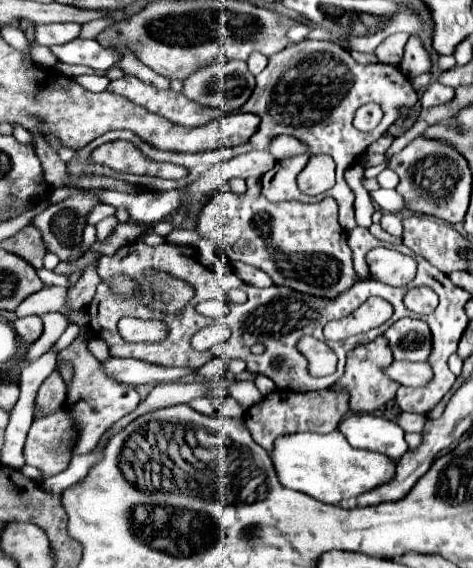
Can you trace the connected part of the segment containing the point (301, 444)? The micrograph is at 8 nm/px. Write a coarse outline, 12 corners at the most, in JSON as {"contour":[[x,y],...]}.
{"contour":[[338,430],[296,432],[270,458],[284,488],[326,504],[394,474]]}

